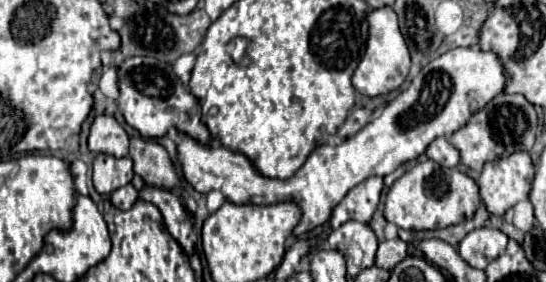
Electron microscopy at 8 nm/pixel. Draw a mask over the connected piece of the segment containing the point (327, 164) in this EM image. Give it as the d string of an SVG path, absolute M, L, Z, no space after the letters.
M457 47L421 69L409 89L401 91L397 99L383 107L357 135L347 137L339 145L319 145L313 149L303 167L289 179L265 177L243 153L227 149L221 143L203 147L187 135L183 135L179 143L179 161L185 179L201 193L217 189L233 203L255 205L295 201L303 211L303 219L295 227L293 237L301 237L329 223L333 209L357 183L373 175L385 177L399 165L421 157L437 137L451 137L457 129L467 125L469 117L481 111L493 97L501 95L507 83L509 79L505 77L501 57L481 49Z

